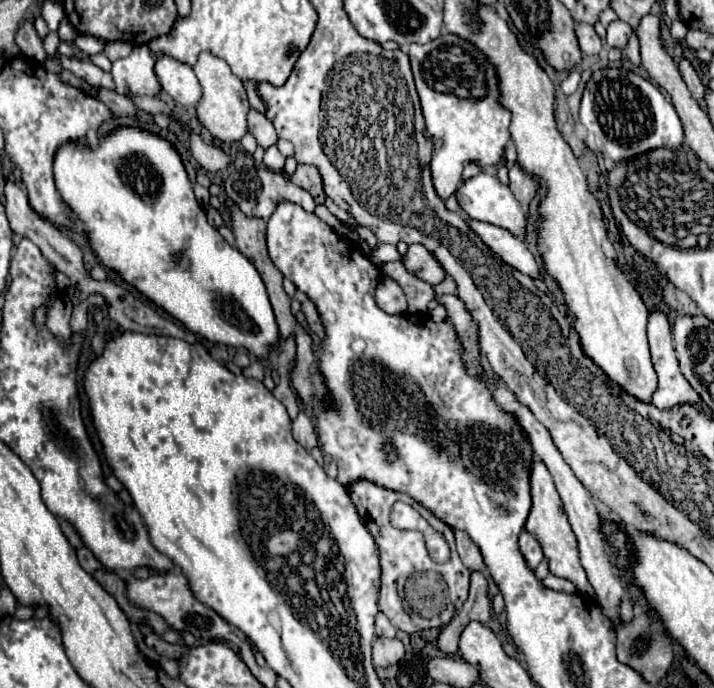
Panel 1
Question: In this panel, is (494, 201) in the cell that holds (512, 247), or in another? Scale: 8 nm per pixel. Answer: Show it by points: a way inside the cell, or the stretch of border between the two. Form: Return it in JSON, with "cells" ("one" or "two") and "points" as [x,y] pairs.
{"cells":"two","points":[[466,218],[500,226],[517,236],[517,238],[524,240]]}

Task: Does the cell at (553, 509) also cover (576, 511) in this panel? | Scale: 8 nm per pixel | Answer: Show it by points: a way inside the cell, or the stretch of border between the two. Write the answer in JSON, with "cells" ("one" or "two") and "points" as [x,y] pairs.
{"cells":"two","points":[[535,458],[545,463],[553,477],[563,503],[564,511],[567,513],[569,524],[578,542],[581,566],[585,569],[587,578],[594,589]]}

